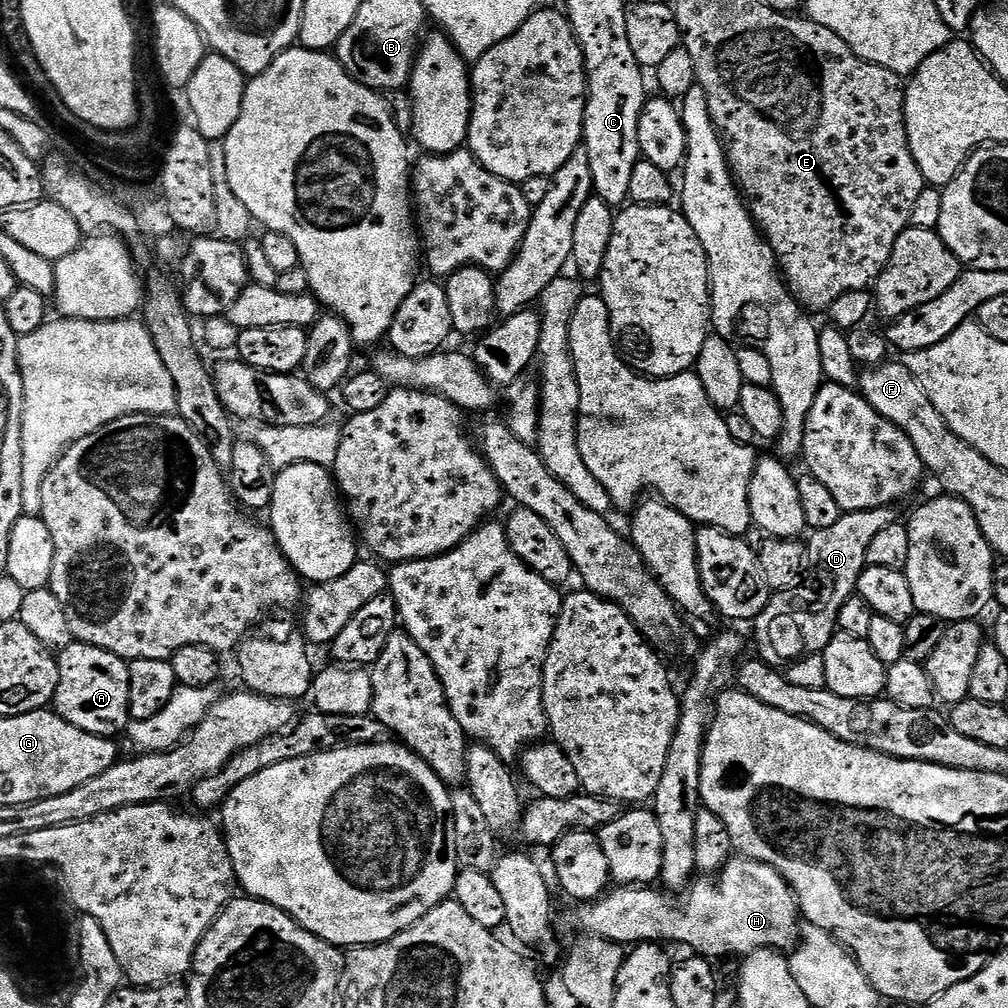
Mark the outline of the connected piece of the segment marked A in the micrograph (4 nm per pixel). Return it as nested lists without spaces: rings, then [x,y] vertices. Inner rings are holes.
[[[74,642],[59,649],[58,690],[54,701],[54,711],[66,722],[78,726],[95,736],[116,738],[130,723],[128,703],[130,702],[129,661],[110,654],[98,646]]]

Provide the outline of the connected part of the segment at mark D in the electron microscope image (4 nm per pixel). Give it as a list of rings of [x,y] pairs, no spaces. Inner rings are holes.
[[[889,506],[846,512],[840,515],[834,526],[812,532],[807,541],[808,563],[806,579],[797,588],[773,594],[762,614],[754,621],[756,627],[756,648],[761,657],[773,666],[787,666],[809,654],[823,653],[824,648],[837,635],[838,610],[842,602],[856,590],[856,583],[862,570],[868,564],[866,550],[878,530],[897,523],[897,509]]]

